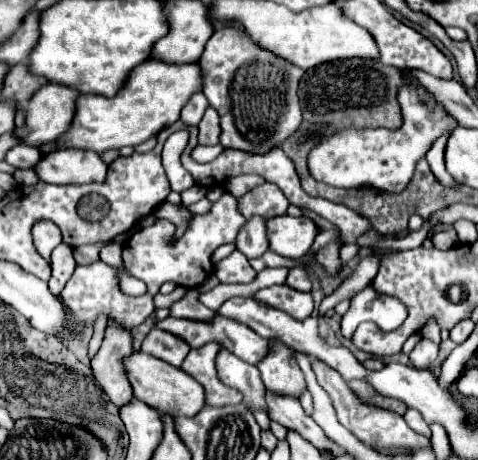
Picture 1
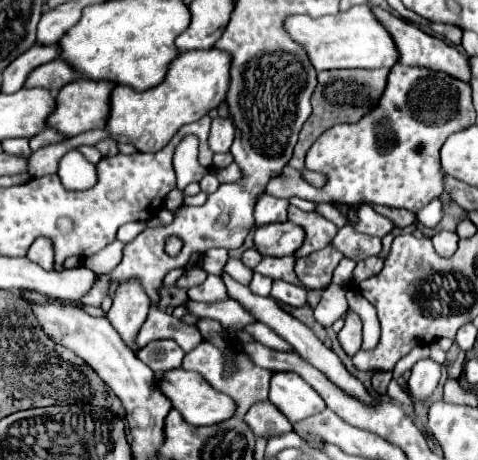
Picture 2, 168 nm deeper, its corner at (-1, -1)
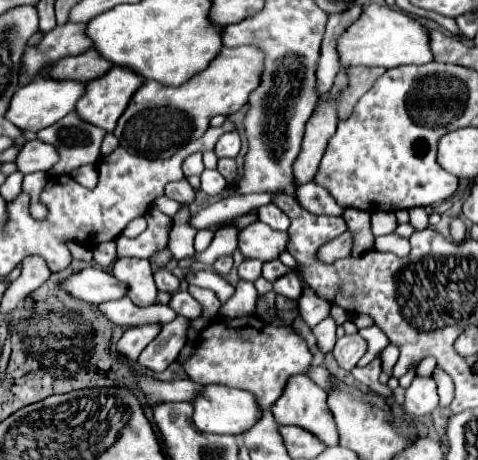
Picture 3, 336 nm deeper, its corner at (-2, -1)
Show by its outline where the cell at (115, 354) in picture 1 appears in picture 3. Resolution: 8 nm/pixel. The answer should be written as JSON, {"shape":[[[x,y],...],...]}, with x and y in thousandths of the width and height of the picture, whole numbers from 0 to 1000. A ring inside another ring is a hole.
{"shape":[[[251,559],[238,576],[243,607],[259,611],[268,620],[268,646],[289,667],[322,663],[326,654],[326,620],[318,602],[318,576],[310,563],[285,563],[285,559]]]}

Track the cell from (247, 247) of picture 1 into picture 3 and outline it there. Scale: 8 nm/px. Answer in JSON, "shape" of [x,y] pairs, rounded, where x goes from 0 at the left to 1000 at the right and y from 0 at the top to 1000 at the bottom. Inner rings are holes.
{"shape":[[[510,563],[506,576],[498,580],[498,598],[506,611],[531,615],[548,598],[548,567],[540,563]]]}

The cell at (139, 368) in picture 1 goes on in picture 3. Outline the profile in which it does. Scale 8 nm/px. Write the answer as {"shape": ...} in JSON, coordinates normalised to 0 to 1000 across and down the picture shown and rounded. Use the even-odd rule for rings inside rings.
{"shape":[[[469,837],[427,841],[427,850],[402,872],[402,880],[406,880],[406,920],[418,937],[431,937],[431,941],[506,946],[510,937],[523,937],[527,924],[548,902],[544,880],[536,876],[536,867],[523,850],[485,846],[485,841],[469,841]]]}

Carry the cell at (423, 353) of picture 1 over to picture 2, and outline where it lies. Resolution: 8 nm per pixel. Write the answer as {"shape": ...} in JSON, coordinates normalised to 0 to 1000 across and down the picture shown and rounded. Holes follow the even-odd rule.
{"shape":[[[902,776],[881,780],[864,793],[860,815],[856,815],[856,846],[864,859],[864,872],[881,872],[902,863],[902,854],[910,850],[914,833],[923,820],[923,793],[914,793]]]}

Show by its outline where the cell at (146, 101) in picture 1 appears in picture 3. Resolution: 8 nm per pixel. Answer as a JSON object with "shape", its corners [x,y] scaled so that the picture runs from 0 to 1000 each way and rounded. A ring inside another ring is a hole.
{"shape":[[[469,102],[435,150],[406,163],[377,189],[343,189],[335,180],[305,176],[247,259],[238,293],[255,320],[276,328],[276,337],[305,346],[356,346],[377,320],[418,302],[448,250],[485,250],[510,233],[523,198],[544,185],[548,154],[552,111],[540,111],[540,102]]]}

